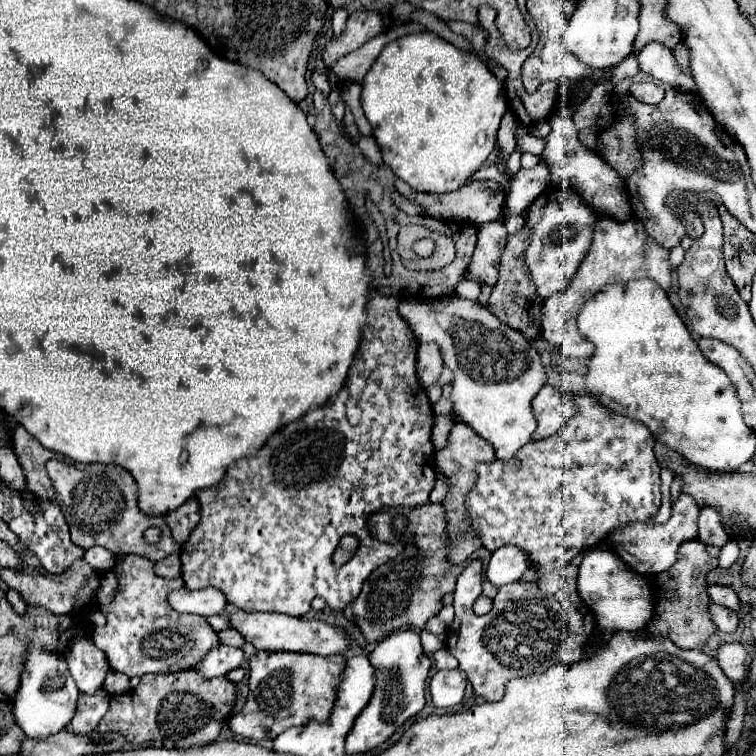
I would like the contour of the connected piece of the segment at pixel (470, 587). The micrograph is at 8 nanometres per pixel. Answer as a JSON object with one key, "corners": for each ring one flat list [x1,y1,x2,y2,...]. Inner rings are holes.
{"corners":[[474,560,463,569,455,589,455,619,447,635,447,649,459,661,473,685,475,695,487,701,499,701,505,683,515,677,541,673,553,663,573,663,583,657,583,647,593,637,595,619,591,609,577,593,577,569,567,567,565,587,555,595,539,595,535,583,513,583,499,587,493,609,487,615,475,615,473,603,482,592,484,567]]}

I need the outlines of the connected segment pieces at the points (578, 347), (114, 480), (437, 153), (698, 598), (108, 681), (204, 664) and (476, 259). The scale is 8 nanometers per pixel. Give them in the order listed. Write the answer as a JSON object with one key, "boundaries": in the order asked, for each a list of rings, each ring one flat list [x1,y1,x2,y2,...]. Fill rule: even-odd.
{"boundaries":[[[597,217,593,229,593,243,581,261,571,283,557,295,545,301,543,305,543,339,553,343,563,357,581,357,587,359,593,353,593,347,577,331,577,313,587,299,591,299,607,283,627,283,631,279,653,279,665,291,671,285,671,263,669,251,657,247,655,241,647,239,643,223,631,217,629,221,617,221,611,217]],[[87,463,85,465,85,479,79,475,75,483,69,487,69,495,59,495,61,511,71,527,71,539,75,545,89,549,93,545,101,545,115,555,141,555,151,561,159,561,167,557,171,551,179,551,181,547,175,545,171,531,163,517,147,517,137,507,137,485,131,473,117,465,101,465,101,463],[149,527,159,527,161,537,159,543,151,545,145,541,143,533]],[[419,31,419,33,403,35,403,37,387,43,383,47,383,51,379,53,377,61,367,71,361,87,363,87,363,91,361,91,361,105,363,105,363,111,365,111,367,121,373,127,373,137,375,137,379,149,381,149,381,155,383,155,385,165,389,165,391,171,397,177,401,177,417,193,449,193,449,191,461,189,473,177,473,173,479,171,479,167,487,161,487,157,495,149,499,123,501,123,503,115,507,113,507,99,503,95,503,83,477,57,473,57,473,55,457,49,455,45,451,45,449,41,445,41,443,37,439,37,437,33,431,33,431,31]],[[685,541,683,547,679,547,677,561,671,569,665,573,655,575,653,579,653,595,655,595,655,613,647,623,647,629,651,633,669,637,675,645,683,649,703,649,707,639,715,633,715,625,709,619,709,595,707,595,707,573,717,567,717,559,711,559,703,547,703,543]],[[109,669,109,671,107,671,107,677,105,677,103,687,105,687,111,695,125,693,127,689,131,689,131,687,129,687,129,677,127,677,127,675,121,675,121,673,113,671,113,669]],[[219,645,209,649,201,661,191,667,195,669,199,675,203,675,205,679,213,679,213,677,221,677,227,675,229,671,237,669,243,661,243,651,237,647,229,647,229,645]],[[503,221,485,223,479,227,477,247,471,259,469,269,463,277,471,277,481,285,495,285,497,271,499,271,499,257,507,243,507,229]]]}

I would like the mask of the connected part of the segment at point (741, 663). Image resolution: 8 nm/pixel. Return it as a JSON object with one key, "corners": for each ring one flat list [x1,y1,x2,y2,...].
{"corners":[[721,643,717,649,717,661,723,667,725,675,729,675,731,681,737,685,745,677,745,649,741,643]]}

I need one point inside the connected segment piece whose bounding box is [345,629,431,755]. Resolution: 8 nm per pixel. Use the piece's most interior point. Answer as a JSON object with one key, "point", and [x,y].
{"point":[401,667]}

